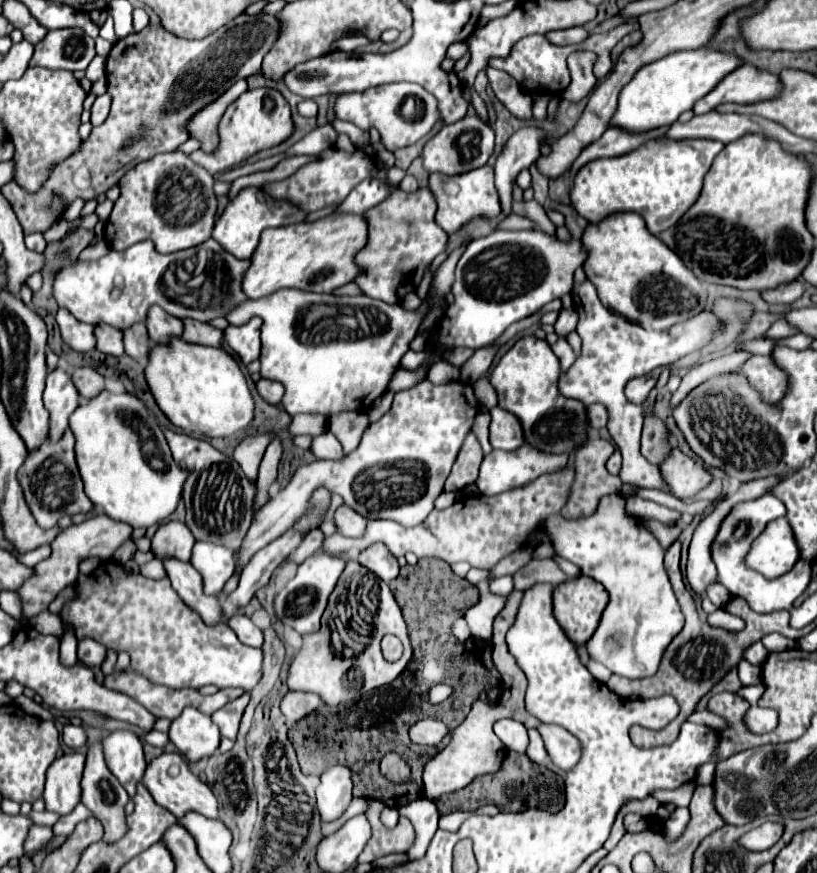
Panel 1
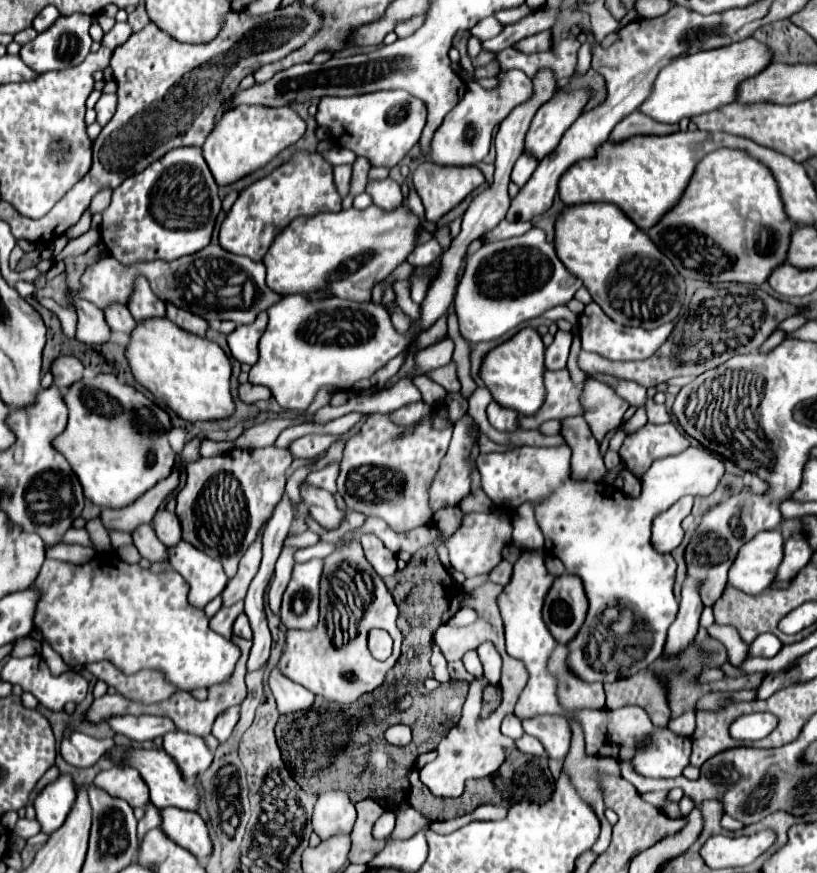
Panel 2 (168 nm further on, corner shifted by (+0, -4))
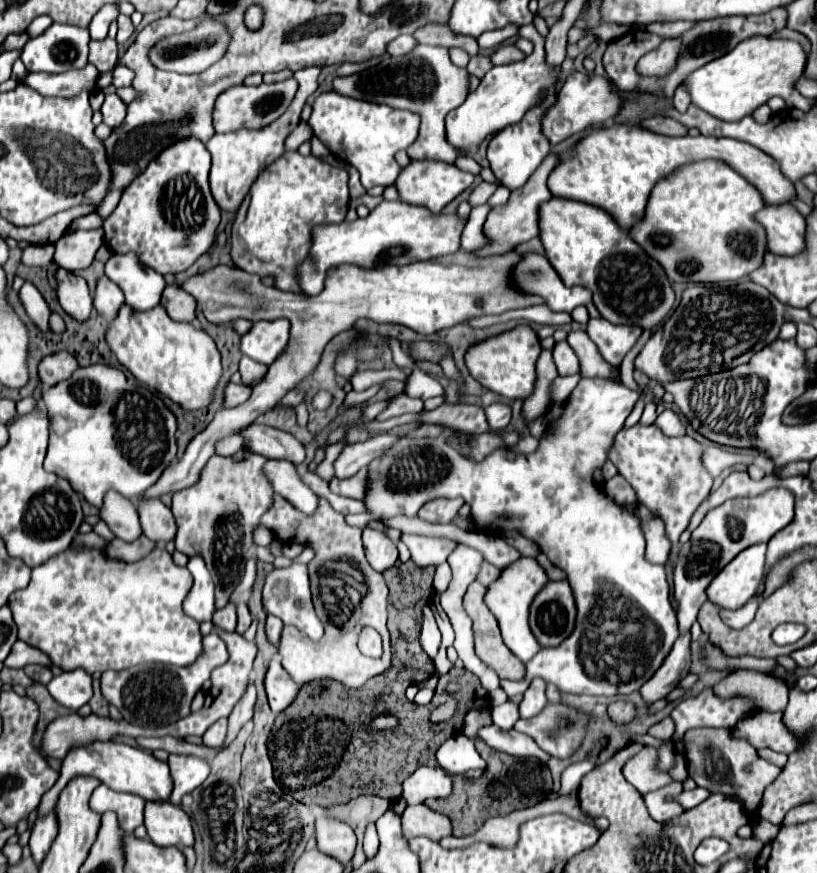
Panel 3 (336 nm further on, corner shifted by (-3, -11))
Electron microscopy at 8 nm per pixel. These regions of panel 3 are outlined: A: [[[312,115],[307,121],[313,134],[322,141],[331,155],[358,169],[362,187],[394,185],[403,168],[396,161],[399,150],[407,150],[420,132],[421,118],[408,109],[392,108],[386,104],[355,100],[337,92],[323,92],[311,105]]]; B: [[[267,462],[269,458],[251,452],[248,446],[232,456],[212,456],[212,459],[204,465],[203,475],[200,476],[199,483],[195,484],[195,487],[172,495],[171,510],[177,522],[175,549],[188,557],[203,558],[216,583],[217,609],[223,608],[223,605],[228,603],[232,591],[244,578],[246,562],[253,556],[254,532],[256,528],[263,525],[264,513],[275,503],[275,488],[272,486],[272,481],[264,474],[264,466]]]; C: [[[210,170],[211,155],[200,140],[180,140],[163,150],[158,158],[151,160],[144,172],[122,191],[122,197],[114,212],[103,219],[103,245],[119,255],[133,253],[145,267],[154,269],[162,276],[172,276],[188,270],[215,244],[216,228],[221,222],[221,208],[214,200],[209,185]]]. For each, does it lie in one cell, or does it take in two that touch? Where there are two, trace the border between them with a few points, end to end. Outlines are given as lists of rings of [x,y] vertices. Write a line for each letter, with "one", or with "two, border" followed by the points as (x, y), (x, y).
A: one
B: one
C: one

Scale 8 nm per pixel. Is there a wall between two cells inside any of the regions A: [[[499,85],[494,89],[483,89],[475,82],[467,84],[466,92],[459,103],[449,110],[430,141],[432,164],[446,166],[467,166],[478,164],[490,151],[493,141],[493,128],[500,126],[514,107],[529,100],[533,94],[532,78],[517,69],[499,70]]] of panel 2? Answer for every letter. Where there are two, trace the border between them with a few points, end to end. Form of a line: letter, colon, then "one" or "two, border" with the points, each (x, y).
A: one

